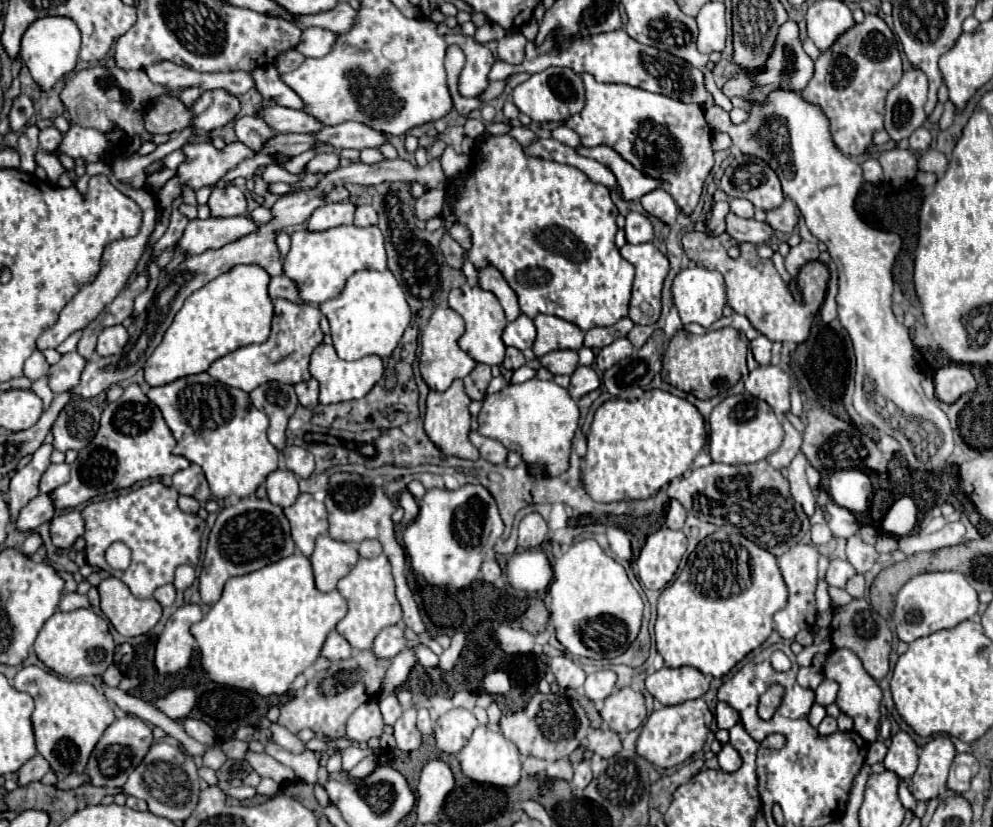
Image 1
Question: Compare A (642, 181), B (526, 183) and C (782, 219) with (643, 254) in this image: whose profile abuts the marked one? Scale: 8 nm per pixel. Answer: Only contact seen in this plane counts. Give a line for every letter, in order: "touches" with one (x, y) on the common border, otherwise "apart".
A: apart
B: touches (632, 281)
C: apart

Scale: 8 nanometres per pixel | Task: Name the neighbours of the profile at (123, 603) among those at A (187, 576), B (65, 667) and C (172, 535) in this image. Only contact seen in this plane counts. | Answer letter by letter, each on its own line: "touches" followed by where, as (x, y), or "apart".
A: apart
B: touches (106, 618)
C: touches (129, 588)

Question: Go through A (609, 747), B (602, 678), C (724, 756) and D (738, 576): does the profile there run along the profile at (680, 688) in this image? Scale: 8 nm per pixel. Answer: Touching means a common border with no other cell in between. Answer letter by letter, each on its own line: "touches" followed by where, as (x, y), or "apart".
A: apart
B: apart
C: apart
D: touches (690, 666)

